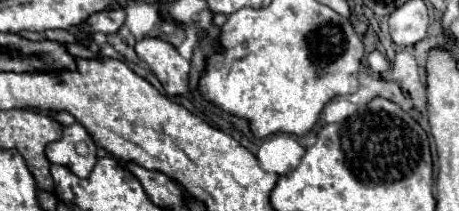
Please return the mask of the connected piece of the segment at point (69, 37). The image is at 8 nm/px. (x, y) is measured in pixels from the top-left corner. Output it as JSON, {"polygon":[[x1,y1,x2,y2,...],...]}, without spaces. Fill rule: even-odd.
{"polygon":[[47,30,45,36,49,40,55,40,55,42,77,42,79,40,75,34,71,34,67,30]]}

